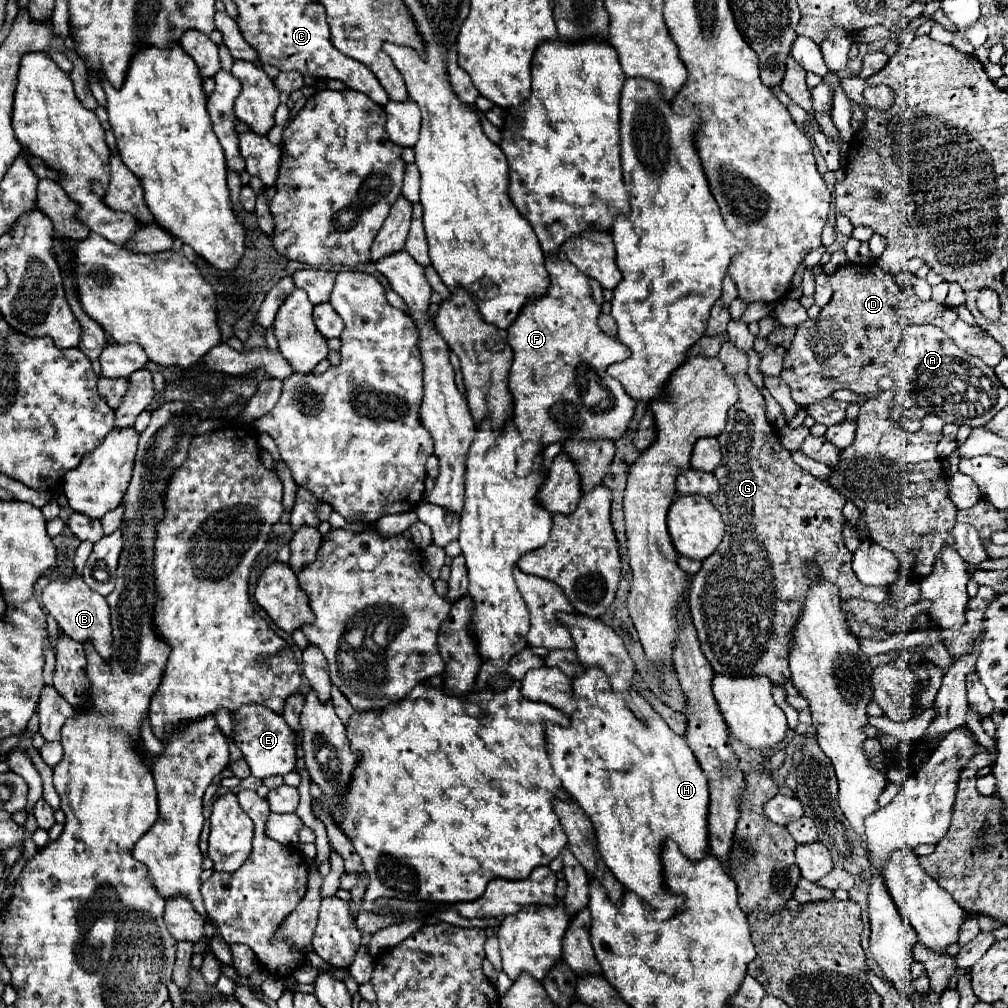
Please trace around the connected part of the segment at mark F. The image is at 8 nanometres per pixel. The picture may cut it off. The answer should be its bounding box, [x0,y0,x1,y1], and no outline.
[508,256,636,476]

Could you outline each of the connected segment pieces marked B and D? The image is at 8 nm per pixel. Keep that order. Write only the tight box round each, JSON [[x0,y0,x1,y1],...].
[[42,576,112,660],[780,264,928,419]]

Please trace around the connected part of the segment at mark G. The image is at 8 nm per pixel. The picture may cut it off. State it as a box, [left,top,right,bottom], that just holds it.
[688,342,888,684]

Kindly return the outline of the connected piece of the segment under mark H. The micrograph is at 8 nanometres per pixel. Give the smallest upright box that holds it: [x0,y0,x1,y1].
[548,670,708,920]

